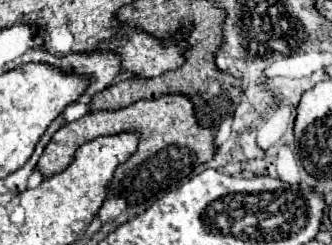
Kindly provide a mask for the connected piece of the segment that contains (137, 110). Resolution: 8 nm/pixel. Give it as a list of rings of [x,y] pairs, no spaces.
[[[168,94],[158,100],[138,100],[128,108],[116,112],[110,110],[90,112],[80,120],[62,126],[44,148],[36,164],[36,170],[40,170],[44,178],[50,178],[72,162],[74,152],[84,142],[94,140],[98,136],[114,136],[120,132],[138,132],[140,142],[138,142],[138,150],[124,164],[116,168],[114,178],[106,188],[108,188],[108,196],[124,196],[128,200],[128,206],[142,204],[152,196],[166,192],[168,188],[184,180],[196,166],[212,160],[216,152],[216,148],[212,146],[214,132],[210,128],[198,126],[194,118],[194,106],[190,104],[190,100],[186,96]]]

